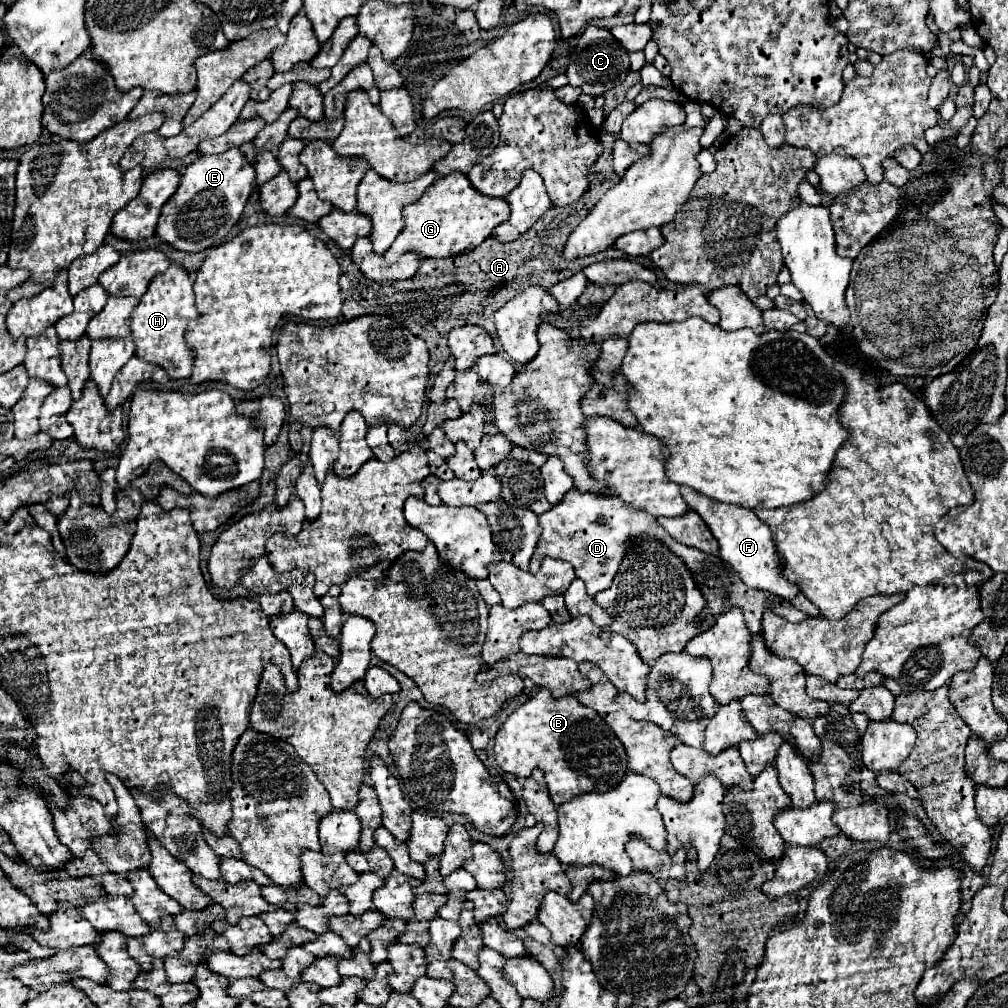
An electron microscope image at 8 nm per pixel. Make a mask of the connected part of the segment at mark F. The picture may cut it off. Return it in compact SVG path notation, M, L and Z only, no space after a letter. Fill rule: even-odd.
M680 486L680 494L686 500L686 504L702 516L702 520L710 528L712 536L718 540L720 556L724 558L724 562L728 562L740 574L740 578L746 586L766 590L770 594L782 596L784 600L792 600L800 592L796 584L790 584L780 574L780 558L774 550L774 540L772 540L770 528L750 508L744 508L740 504L716 502L716 500L692 490L690 486Z

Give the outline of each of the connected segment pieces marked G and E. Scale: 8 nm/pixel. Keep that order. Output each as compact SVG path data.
M452 172L444 178L438 178L430 188L426 188L420 200L404 206L404 230L392 242L384 258L386 262L394 262L396 256L404 252L416 252L424 258L448 258L462 252L470 252L480 246L500 222L508 220L508 214L508 198L484 196L470 184L466 174Z
M232 148L214 156L200 156L182 172L178 190L162 208L156 234L176 250L184 252L200 252L222 242L222 238L238 222L254 184L254 166L246 160L240 148Z

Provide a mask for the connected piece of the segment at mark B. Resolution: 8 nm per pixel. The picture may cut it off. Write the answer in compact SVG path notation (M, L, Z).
M540 688L518 706L494 740L492 752L498 766L514 776L528 776L534 768L540 768L556 806L584 790L610 790L626 774L626 754L610 726L574 696L554 698L548 688Z

